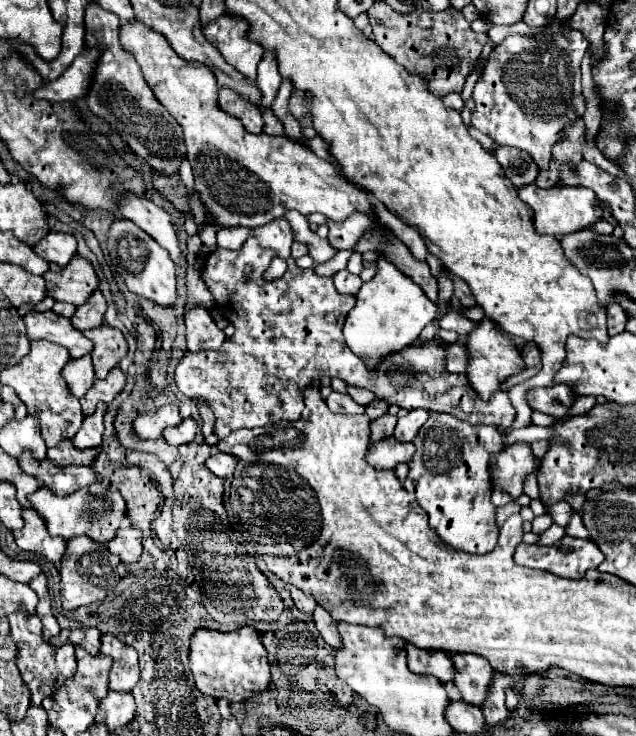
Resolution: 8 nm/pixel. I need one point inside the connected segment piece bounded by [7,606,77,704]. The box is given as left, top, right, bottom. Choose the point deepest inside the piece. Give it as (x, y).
(43, 667)

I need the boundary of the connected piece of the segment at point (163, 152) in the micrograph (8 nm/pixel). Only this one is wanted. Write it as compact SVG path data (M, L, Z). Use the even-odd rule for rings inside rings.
M91 2L85 8L85 44L101 48L101 58L95 68L93 84L87 94L89 110L107 120L111 128L131 144L131 150L149 162L151 168L163 170L165 174L173 174L179 168L179 160L185 156L183 132L173 116L155 100L151 88L143 80L141 68L135 58L121 46L119 42L119 16L103 10L97 2Z

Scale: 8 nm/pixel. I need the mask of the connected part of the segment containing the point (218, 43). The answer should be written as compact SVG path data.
M223 14L203 28L203 36L235 70L243 72L243 76L249 80L255 80L257 64L265 50L247 38L247 30L247 20L243 20L243 16L235 16L233 20L231 16Z

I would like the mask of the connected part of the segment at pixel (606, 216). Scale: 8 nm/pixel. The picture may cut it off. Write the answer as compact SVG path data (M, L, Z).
M527 184L527 186L519 188L519 198L533 208L533 212L535 212L533 226L535 226L537 234L565 236L571 232L587 230L599 220L605 220L611 226L617 226L617 220L609 212L603 212L597 206L597 196L589 188L547 188L545 190L545 188L539 188L537 184Z

